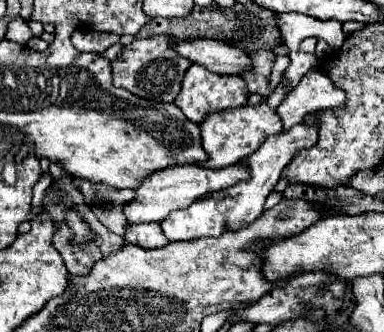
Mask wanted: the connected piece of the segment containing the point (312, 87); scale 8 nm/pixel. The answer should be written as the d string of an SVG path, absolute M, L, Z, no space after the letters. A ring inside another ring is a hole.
M309 71L301 83L289 91L289 95L277 107L277 115L283 121L283 129L291 129L297 123L303 123L313 111L337 109L345 105L345 91L339 89L325 73Z

